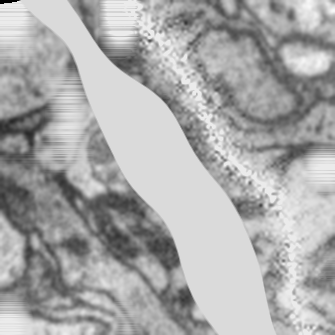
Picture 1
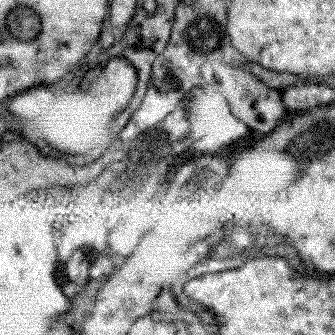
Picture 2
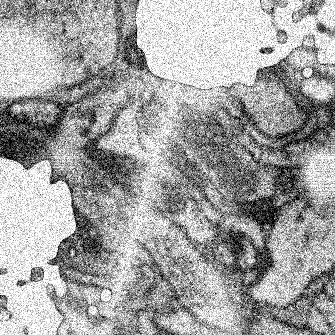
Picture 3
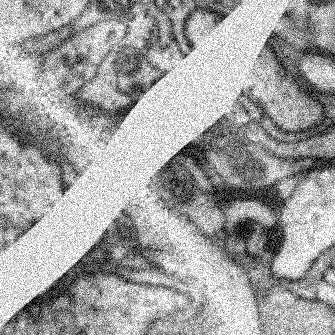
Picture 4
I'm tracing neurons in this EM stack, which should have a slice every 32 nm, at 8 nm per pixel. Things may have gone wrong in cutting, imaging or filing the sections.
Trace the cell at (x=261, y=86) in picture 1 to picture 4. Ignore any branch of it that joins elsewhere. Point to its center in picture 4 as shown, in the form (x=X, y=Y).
(x=258, y=72)

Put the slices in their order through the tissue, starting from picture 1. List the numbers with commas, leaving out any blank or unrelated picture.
1, 4, 2, 3

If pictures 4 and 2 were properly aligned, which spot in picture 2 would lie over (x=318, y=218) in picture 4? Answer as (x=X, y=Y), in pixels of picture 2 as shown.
(x=14, y=252)

